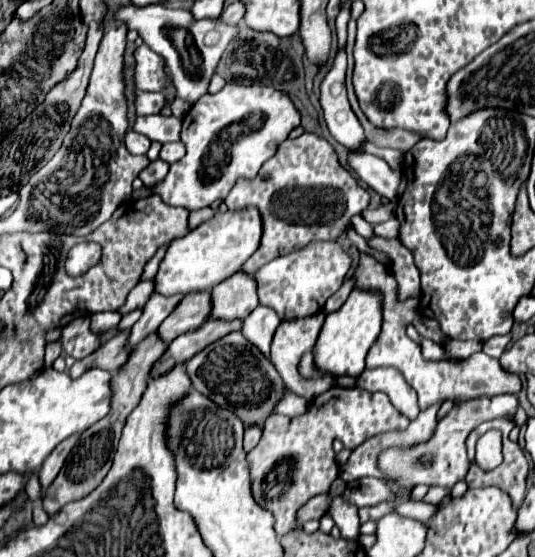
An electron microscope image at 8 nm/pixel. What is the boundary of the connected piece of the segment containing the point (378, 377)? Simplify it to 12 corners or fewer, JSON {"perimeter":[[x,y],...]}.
{"perimeter":[[395,368],[363,370],[357,386],[385,392],[407,418],[419,414],[415,390]]}

